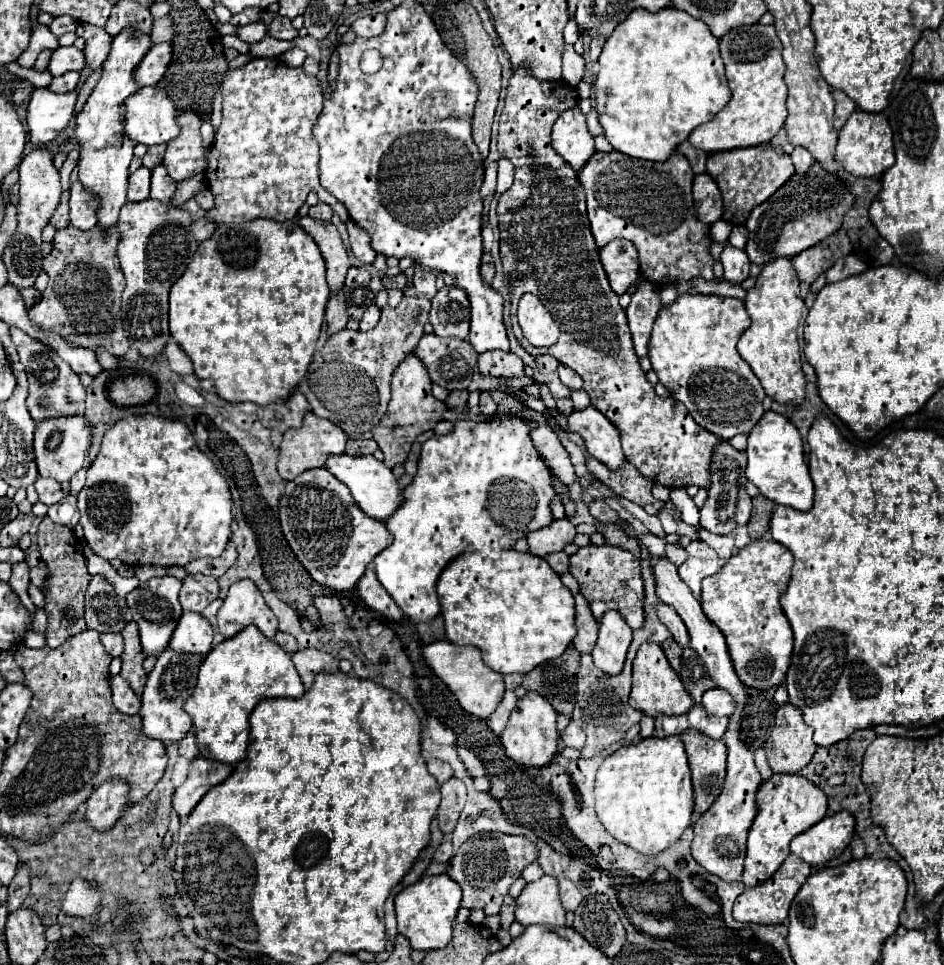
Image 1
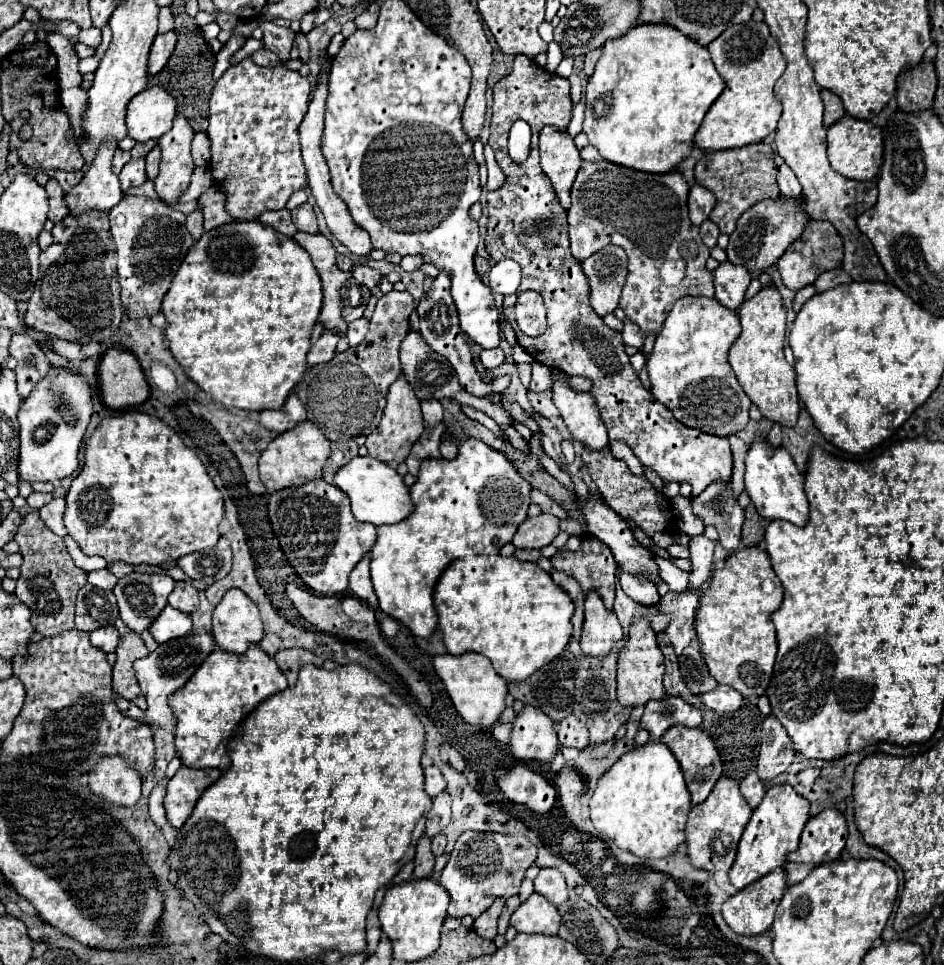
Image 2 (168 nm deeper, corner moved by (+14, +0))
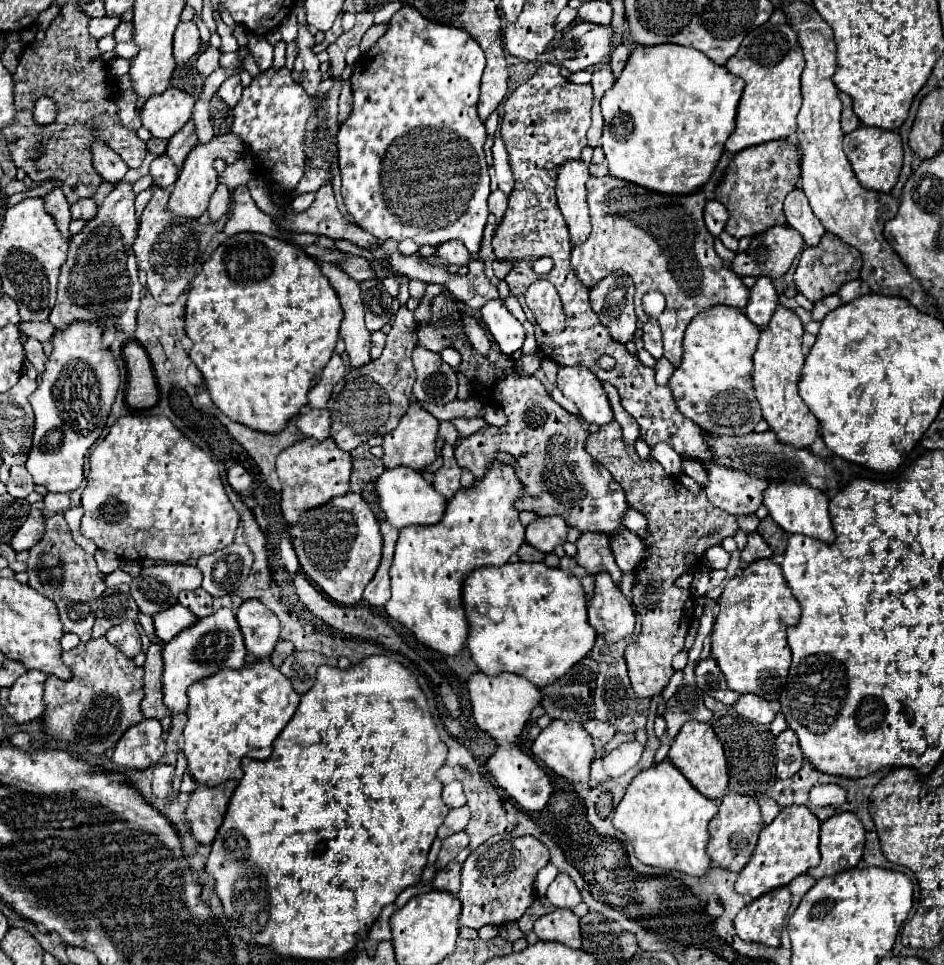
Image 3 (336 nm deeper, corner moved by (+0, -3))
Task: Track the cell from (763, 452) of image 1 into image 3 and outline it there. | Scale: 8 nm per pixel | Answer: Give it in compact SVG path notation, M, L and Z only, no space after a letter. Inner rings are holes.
M770 483L770 487L764 493L764 505L770 511L770 517L790 535L800 533L814 539L820 539L824 543L834 543L836 533L830 523L828 515L828 497L826 493L812 489L810 485L794 485L794 483Z

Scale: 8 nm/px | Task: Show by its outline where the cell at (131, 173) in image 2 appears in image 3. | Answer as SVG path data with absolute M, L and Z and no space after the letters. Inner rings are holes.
M160 155L152 161L150 165L150 175L154 179L154 185L158 187L170 187L174 185L174 181L178 179L178 167L174 165L174 161L170 161L170 157Z

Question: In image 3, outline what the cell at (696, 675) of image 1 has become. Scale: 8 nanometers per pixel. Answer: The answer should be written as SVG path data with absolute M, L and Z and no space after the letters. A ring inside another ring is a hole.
M702 659L696 667L696 677L698 677L698 687L714 697L716 701L724 703L724 705L734 705L734 701L738 701L740 693L736 691L730 691L728 685L726 685L726 679L722 675L722 671L718 669L716 661L714 659Z

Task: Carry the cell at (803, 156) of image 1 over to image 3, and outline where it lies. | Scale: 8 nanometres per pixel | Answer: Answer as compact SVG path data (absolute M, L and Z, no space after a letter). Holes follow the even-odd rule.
M794 189L794 193L790 193L786 197L784 213L786 213L788 223L804 237L806 247L818 245L818 241L822 239L826 229L822 227L822 223L812 213L812 209L808 205L808 199L806 199L802 189Z

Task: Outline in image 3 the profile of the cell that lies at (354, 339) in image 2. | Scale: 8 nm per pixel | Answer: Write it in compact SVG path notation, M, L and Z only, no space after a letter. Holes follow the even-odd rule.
M374 331L372 333L372 357L378 359L382 355L382 349L386 345L386 335L382 331Z

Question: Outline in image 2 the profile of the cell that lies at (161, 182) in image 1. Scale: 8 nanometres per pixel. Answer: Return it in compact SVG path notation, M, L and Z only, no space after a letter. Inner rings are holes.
M156 146L148 156L146 156L146 174L148 180L154 180L158 176L158 164L160 164L160 148Z

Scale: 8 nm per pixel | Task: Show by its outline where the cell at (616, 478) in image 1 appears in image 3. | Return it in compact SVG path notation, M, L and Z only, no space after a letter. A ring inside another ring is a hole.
M616 421L602 425L598 433L590 435L586 449L610 471L614 481L622 485L628 505L648 519L648 535L644 537L646 565L642 565L642 573L634 577L632 585L632 603L640 613L642 631L640 637L628 643L624 659L634 693L638 693L640 699L658 697L674 673L672 657L684 647L696 605L692 593L678 589L674 583L682 573L702 563L706 549L722 545L726 537L738 533L738 523L734 515L714 507L704 491L692 495L680 479L668 475L658 461L640 459L634 445L622 441L622 427Z

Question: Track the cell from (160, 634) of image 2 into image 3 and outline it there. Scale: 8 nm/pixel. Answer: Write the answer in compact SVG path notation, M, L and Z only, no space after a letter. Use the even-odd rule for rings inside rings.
M180 603L172 605L170 609L164 609L162 613L156 613L152 619L154 619L154 631L164 643L174 639L180 631L184 631L196 621L194 613Z

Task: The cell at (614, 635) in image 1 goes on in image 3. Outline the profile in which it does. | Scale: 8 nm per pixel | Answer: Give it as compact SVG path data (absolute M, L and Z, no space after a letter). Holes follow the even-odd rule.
M606 571L596 573L594 597L588 601L588 621L600 637L616 643L634 633L636 613L630 601L622 595L620 587Z

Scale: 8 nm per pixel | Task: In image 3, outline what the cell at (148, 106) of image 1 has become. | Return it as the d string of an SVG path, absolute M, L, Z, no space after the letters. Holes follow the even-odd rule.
M170 87L162 95L150 97L142 105L142 125L156 139L170 139L192 117L194 97L182 89Z

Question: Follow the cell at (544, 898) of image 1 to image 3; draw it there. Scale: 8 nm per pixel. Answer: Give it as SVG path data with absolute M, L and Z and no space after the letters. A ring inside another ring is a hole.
M556 909L550 915L544 915L536 921L534 933L540 941L558 941L570 949L582 947L580 937L580 919L570 909Z

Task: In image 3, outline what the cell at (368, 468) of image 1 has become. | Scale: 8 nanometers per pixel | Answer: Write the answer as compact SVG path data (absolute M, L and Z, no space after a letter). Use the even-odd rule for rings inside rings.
M408 467L384 469L384 473L376 479L376 495L378 495L378 505L386 513L388 523L396 529L410 525L436 525L442 521L448 503L448 499L442 493L438 493L432 487L432 483L428 483L422 477L422 473Z

